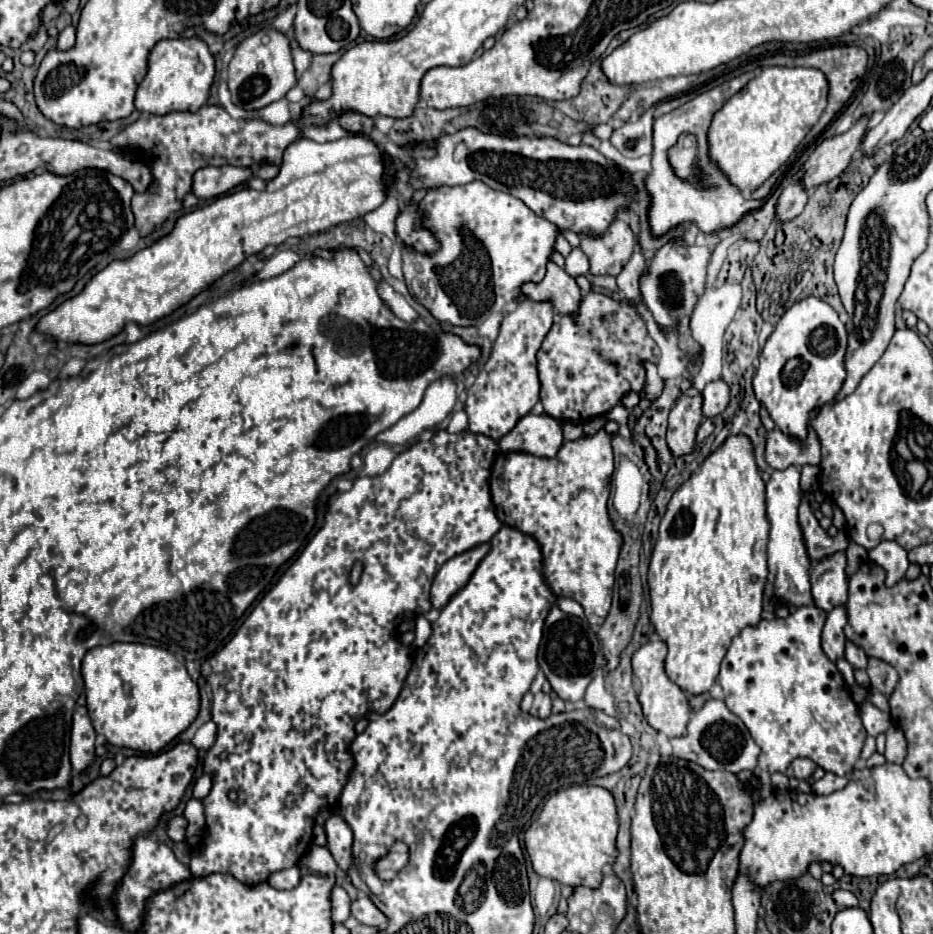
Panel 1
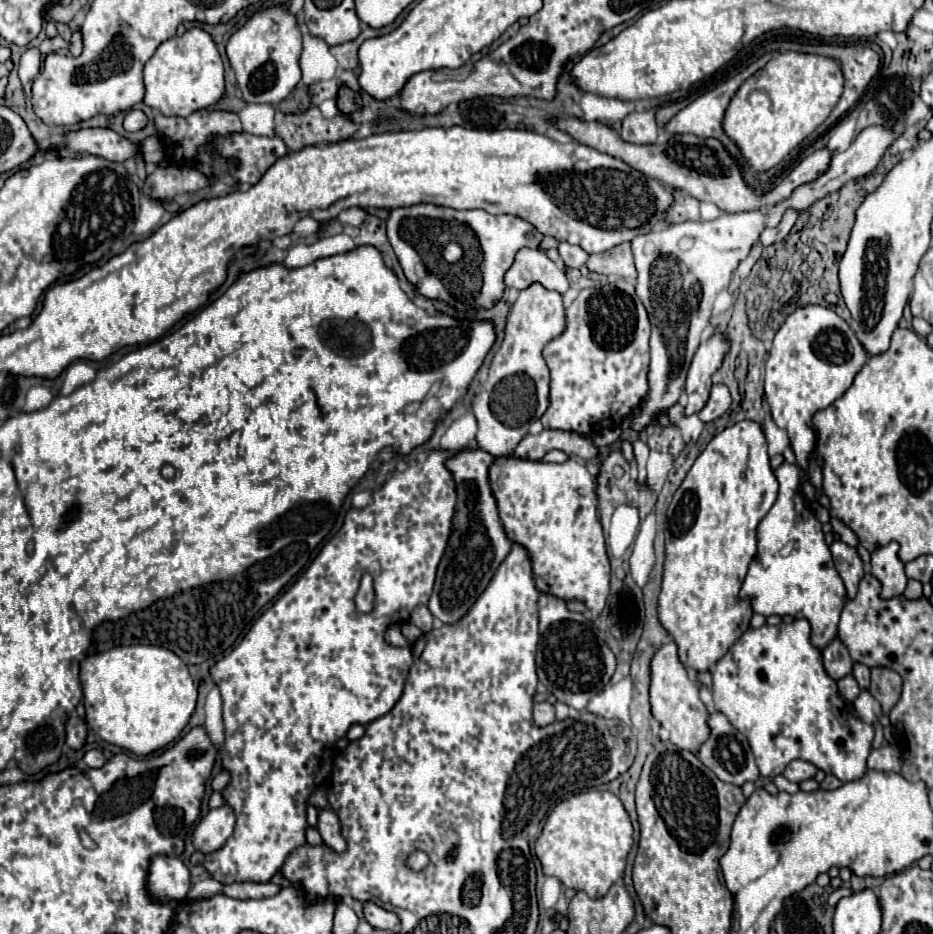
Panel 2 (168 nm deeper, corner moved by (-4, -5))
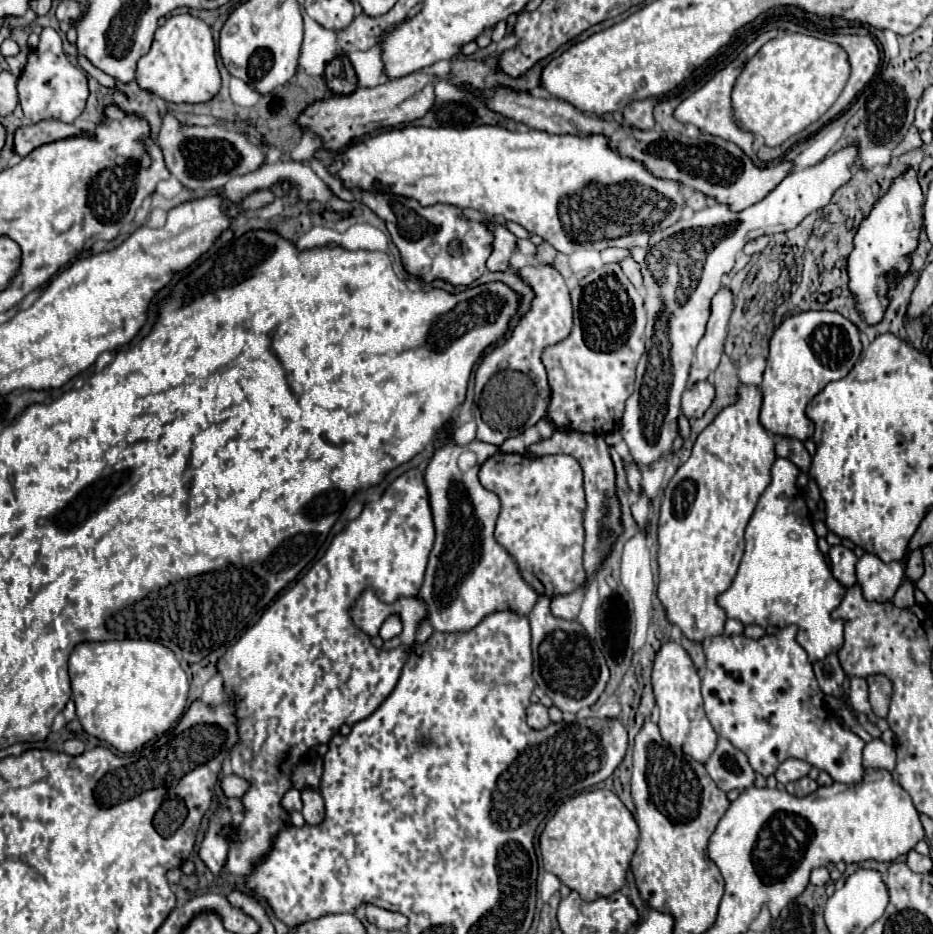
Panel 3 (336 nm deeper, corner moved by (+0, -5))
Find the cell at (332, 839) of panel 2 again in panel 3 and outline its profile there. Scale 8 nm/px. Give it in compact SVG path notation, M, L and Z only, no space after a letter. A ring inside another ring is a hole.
M305 789L301 791L303 797L303 817L309 825L319 825L325 819L325 803L315 789Z

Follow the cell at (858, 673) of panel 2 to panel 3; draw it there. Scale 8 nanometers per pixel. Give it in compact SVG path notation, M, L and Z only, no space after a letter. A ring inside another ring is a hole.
M853 677L853 679L851 679L849 703L853 705L855 711L867 713L867 715L875 721L875 715L871 713L871 705L869 705L869 699L867 699L867 681L865 681L865 679L861 679L861 677Z

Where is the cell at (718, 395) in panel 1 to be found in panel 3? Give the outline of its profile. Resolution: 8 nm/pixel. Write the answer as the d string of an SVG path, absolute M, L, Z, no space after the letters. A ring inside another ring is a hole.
M707 381L695 383L683 393L683 403L681 403L683 415L689 419L703 417L705 409L709 409L709 405L713 403L713 397L715 397L715 389L711 383Z

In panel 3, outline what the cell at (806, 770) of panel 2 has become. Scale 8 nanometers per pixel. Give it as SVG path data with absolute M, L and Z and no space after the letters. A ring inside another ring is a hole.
M787 759L779 765L775 777L779 783L789 783L789 781L799 781L809 773L811 765L801 761L801 759Z

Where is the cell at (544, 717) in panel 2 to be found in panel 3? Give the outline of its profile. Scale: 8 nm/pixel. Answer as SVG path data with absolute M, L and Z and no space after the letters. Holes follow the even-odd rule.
M541 703L529 705L529 709L527 709L527 725L529 727L533 727L533 729L545 729L549 723L551 723L551 719L549 719L547 707L543 707Z

